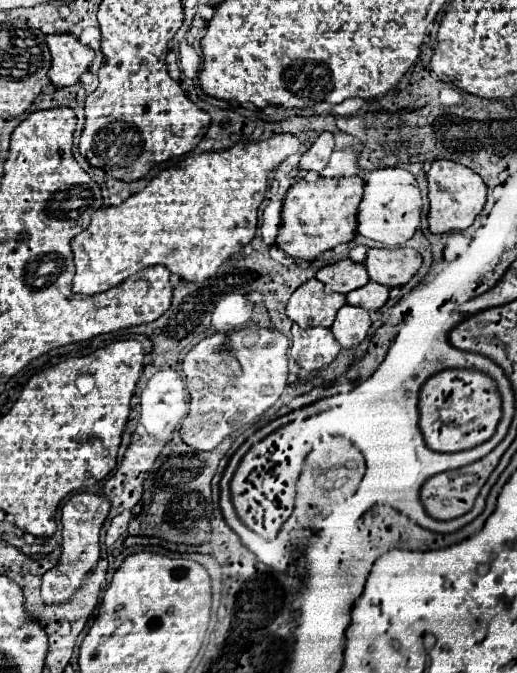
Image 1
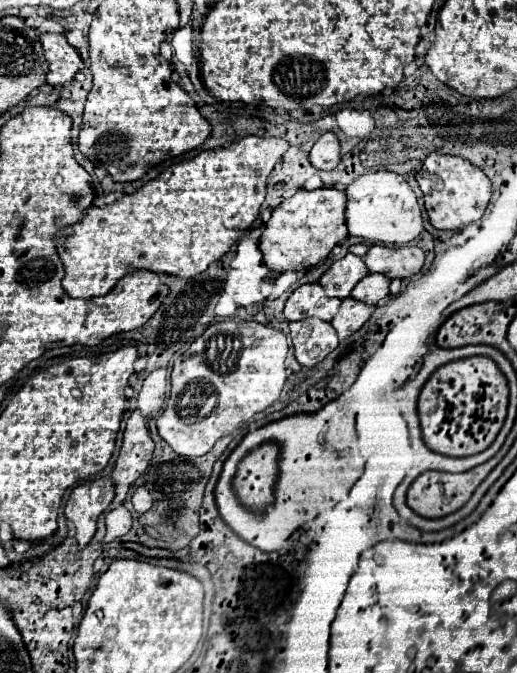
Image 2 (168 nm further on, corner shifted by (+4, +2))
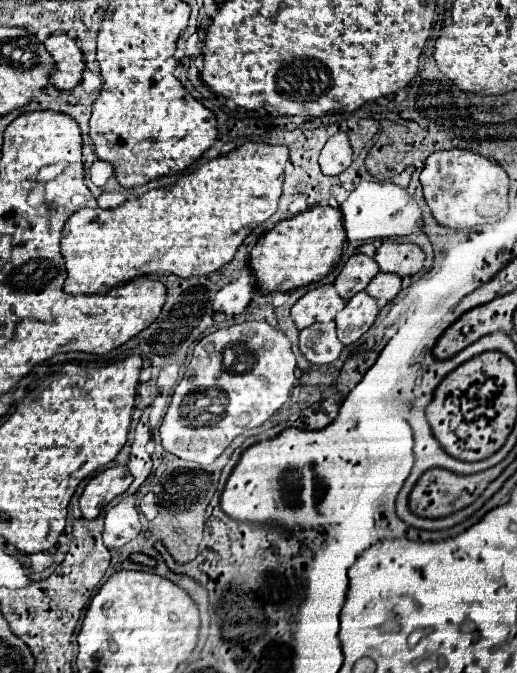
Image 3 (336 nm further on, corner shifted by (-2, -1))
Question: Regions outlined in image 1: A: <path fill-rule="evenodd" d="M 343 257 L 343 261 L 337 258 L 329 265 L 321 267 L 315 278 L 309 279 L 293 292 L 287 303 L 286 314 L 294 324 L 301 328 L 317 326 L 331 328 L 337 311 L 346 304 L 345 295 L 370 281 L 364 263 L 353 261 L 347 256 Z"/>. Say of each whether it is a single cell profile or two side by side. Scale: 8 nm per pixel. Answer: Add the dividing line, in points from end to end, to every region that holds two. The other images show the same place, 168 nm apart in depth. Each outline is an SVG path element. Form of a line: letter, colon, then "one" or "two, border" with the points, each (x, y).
A: two, border (315, 278), (323, 284), (326, 291), (336, 291), (344, 295)

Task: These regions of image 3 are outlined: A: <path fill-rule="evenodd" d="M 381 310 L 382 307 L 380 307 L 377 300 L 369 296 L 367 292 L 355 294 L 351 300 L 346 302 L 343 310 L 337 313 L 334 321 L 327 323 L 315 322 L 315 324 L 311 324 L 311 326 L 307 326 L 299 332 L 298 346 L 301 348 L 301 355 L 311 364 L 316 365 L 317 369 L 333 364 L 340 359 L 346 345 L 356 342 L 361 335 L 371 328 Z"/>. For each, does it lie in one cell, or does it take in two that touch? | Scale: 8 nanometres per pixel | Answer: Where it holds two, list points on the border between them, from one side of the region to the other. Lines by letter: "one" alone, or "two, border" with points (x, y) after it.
A: two, border (334, 320), (336, 336), (345, 345)

